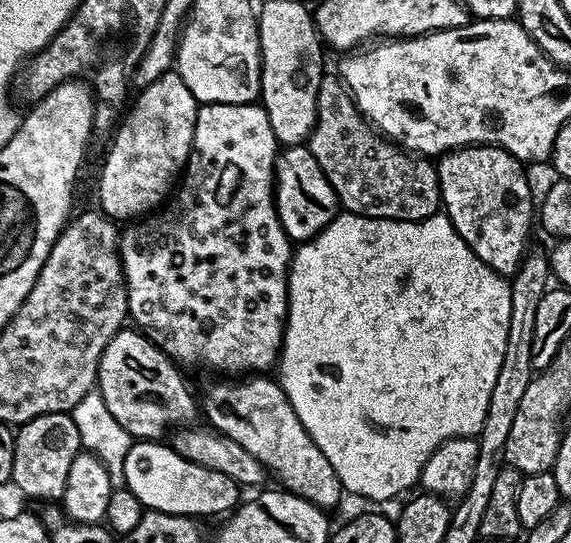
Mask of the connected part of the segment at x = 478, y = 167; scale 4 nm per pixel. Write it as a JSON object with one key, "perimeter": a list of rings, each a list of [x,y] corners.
{"perimeter":[[[466,145],[462,149],[453,149],[443,154],[435,162],[438,183],[440,184],[440,203],[447,213],[454,231],[466,239],[466,247],[486,263],[500,277],[511,279],[523,263],[529,248],[528,232],[534,223],[534,205],[532,209],[532,189],[528,186],[528,177],[524,174],[525,162],[520,161],[510,151],[499,149],[497,145]]]}

